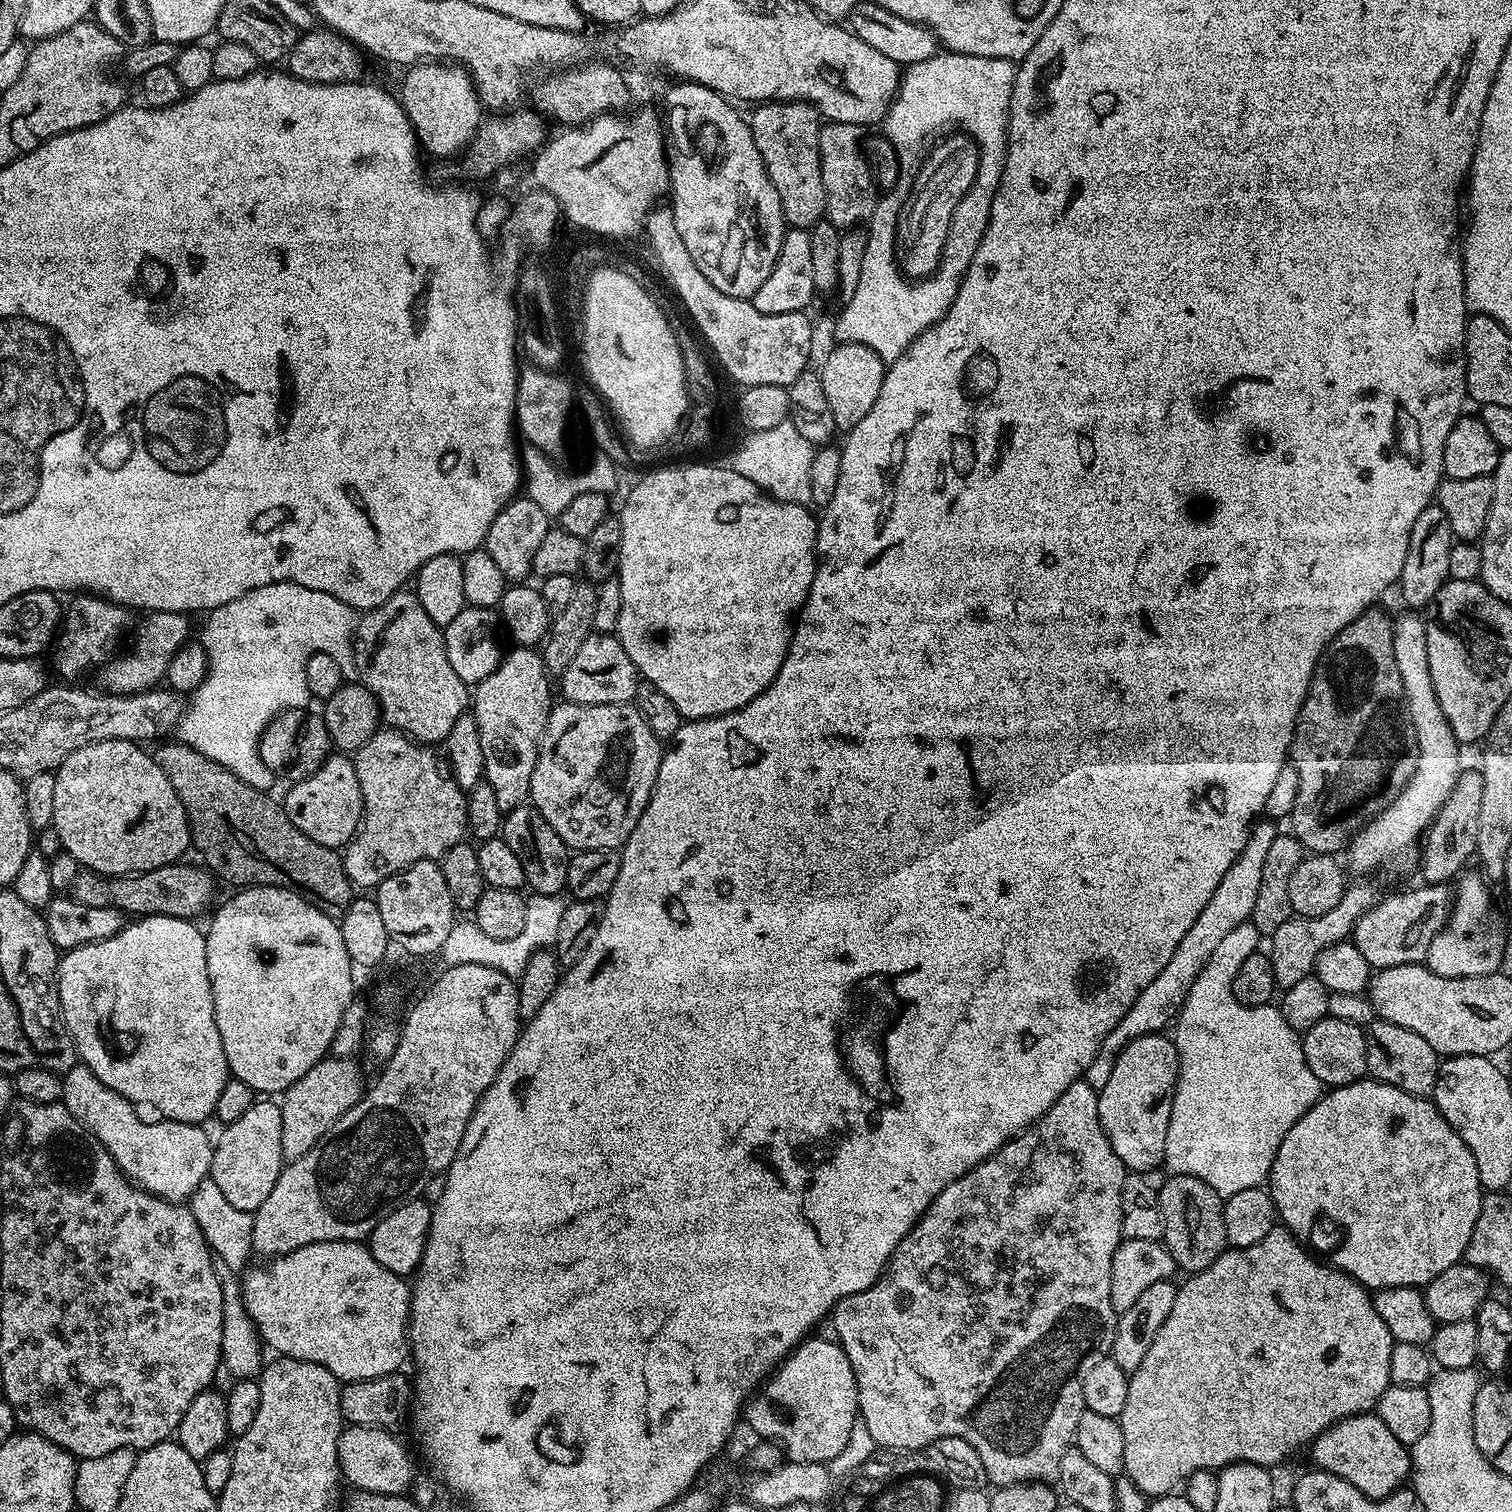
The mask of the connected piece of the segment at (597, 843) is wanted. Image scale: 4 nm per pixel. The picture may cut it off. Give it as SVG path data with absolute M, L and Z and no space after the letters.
M557 703L540 737L540 753L528 791L531 807L538 809L542 818L554 826L554 834L562 838L569 850L623 849L652 796L661 755L662 741L652 733L635 703L602 706Z

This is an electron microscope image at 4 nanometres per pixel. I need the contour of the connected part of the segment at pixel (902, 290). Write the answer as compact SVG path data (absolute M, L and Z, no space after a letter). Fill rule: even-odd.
M950 51L926 58L926 62L909 64L903 69L900 87L888 109L888 115L882 121L882 129L884 128L885 134L888 135L889 142L896 147L896 156L908 176L901 178L900 185L889 196L879 197L876 212L866 228L868 241L866 254L862 258L862 275L858 277L858 286L854 286L854 294L847 297L848 305L841 310L840 317L836 320L837 341L865 344L870 350L876 351L885 362L891 362L899 358L927 328L934 327L950 310L960 284L964 281L966 270L970 266L970 258L974 258L974 250L978 250L982 242L982 234L992 213L994 194L1002 178L1008 149L1008 107L1016 70L1017 65L1010 60L964 56L960 52ZM949 130L959 130L976 141L976 147L980 150L978 170L974 174L970 190L966 190L962 202L958 202L954 210L954 218L950 222L950 234L946 234L946 246L940 259L940 267L931 276L913 282L900 271L896 259L896 234L912 190L913 177L922 163L924 143L931 136L939 137Z

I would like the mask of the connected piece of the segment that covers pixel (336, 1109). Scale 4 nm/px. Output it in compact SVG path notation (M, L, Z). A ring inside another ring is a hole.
M325 1058L319 1060L298 1082L294 1082L279 1097L282 1114L282 1154L285 1161L291 1162L302 1158L350 1110L360 1101L366 1091L366 1080L360 1077L360 1068L352 1058Z

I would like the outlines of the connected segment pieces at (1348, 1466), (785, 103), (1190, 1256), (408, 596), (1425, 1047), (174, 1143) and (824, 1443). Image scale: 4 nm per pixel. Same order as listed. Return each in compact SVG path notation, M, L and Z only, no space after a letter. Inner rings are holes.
M1362 1412L1359 1416L1347 1416L1329 1426L1310 1445L1312 1460L1317 1469L1329 1472L1354 1486L1371 1500L1384 1500L1391 1492L1401 1491L1413 1475L1412 1453L1382 1422L1379 1414Z
M778 100L764 102L753 116L750 116L750 127L754 146L758 146L758 154L768 172L770 182L774 182L774 190L778 190L778 198L782 202L784 219L791 227L811 229L826 216L826 186L822 186L822 166L820 165L820 129L822 117L814 105L806 100Z
M1175 1174L1167 1177L1169 1180L1164 1185L1159 1185L1160 1209L1162 1210L1162 1222L1164 1223L1163 1245L1174 1258L1177 1269L1191 1274L1206 1270L1226 1250L1228 1239L1226 1238L1226 1226L1224 1225L1224 1200L1206 1182L1202 1182L1193 1176L1178 1176Z
M398 591L377 608L367 609L359 617L354 643L359 679L379 702L383 723L425 746L436 746L439 740L440 743L447 741L454 722L469 711L470 688L458 678L458 674L454 674L454 666L450 666L450 658L446 658L441 625L433 622L430 614L422 610L422 602L418 602L415 591Z
M1375 1019L1364 1029L1366 1038L1366 1062L1368 1063L1368 1076L1380 1080L1383 1084L1394 1086L1398 1090L1406 1090L1406 1094L1414 1094L1425 1098L1431 1097L1436 1085L1436 1070L1438 1067L1438 1053L1422 1038L1422 1034L1414 1034L1414 1030L1406 1030L1402 1026L1394 1026L1394 1022Z
M77 1062L62 1076L64 1085L60 1100L78 1118L78 1122L91 1134L93 1140L97 1140L114 1158L114 1162L120 1167L120 1171L128 1177L131 1183L153 1196L160 1196L163 1200L184 1202L191 1197L202 1181L209 1179L212 1170L213 1137L203 1132L200 1124L183 1124L177 1120L162 1119L156 1125L147 1125L135 1114L135 1104L127 1100L122 1094L110 1090L110 1086L102 1083L83 1062Z
M819 1338L802 1341L789 1356L784 1357L768 1382L760 1393L757 1391L747 1401L742 1412L743 1419L748 1419L748 1424L757 1432L757 1437L775 1438L782 1445L783 1455L793 1464L828 1466L832 1459L842 1454L846 1442L850 1442L850 1432L858 1419L858 1390L850 1358L846 1358L839 1343Z

